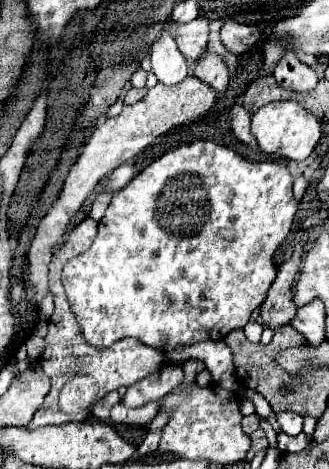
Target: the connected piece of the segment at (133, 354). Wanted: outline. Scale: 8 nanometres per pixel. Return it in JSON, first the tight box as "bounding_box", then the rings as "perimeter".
{"bounding_box":[26,218,164,428],"perimeter":[[[84,218],[68,236],[64,246],[52,256],[50,262],[50,294],[54,296],[54,314],[50,316],[50,330],[46,334],[46,350],[42,356],[42,368],[46,376],[50,378],[52,386],[46,394],[42,406],[32,416],[32,422],[26,428],[38,428],[42,424],[66,424],[66,422],[84,422],[90,418],[94,404],[110,390],[116,390],[120,386],[130,386],[132,382],[142,380],[156,368],[164,364],[164,356],[160,350],[154,350],[150,346],[144,346],[144,342],[138,342],[136,338],[124,338],[114,342],[108,348],[96,348],[88,342],[84,342],[84,334],[80,334],[80,324],[76,322],[76,316],[72,314],[72,308],[66,300],[64,288],[62,288],[62,266],[86,252],[94,238],[96,238],[96,222],[92,218]]]}

